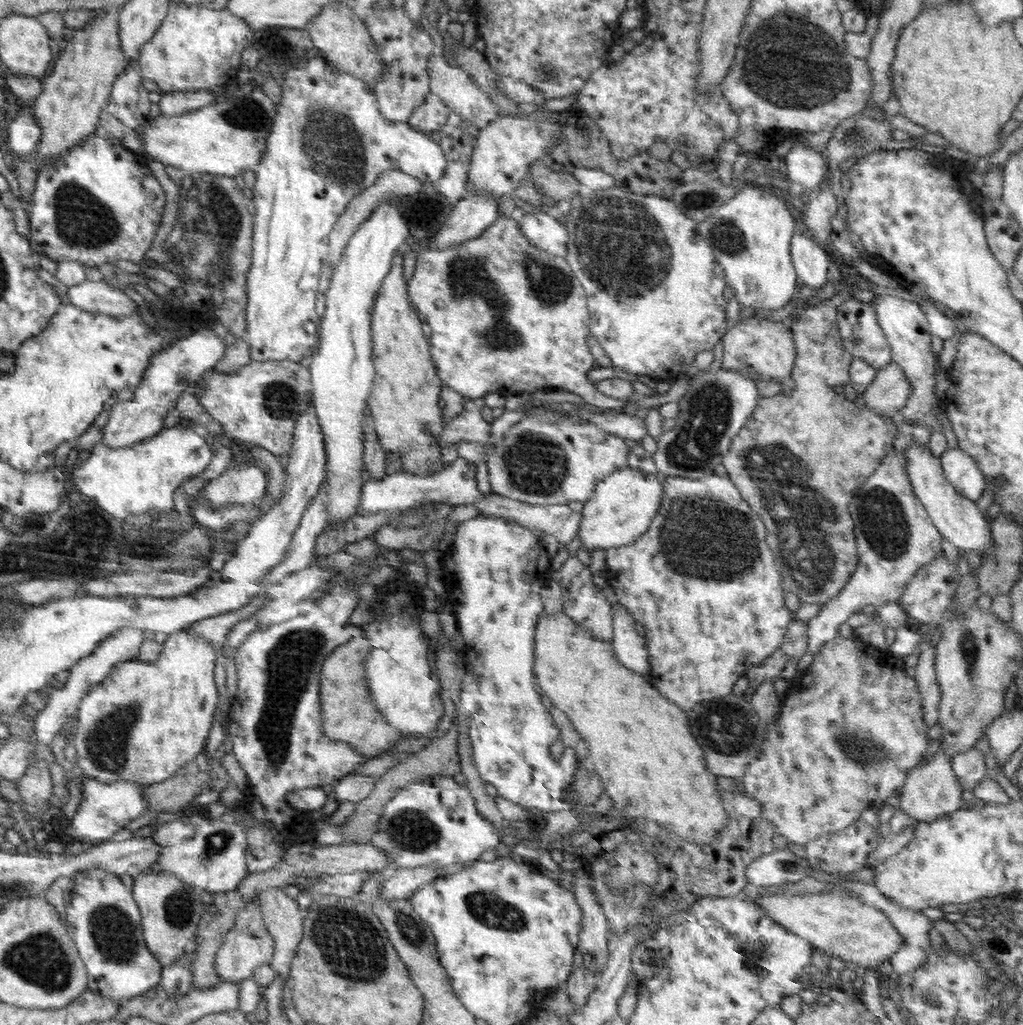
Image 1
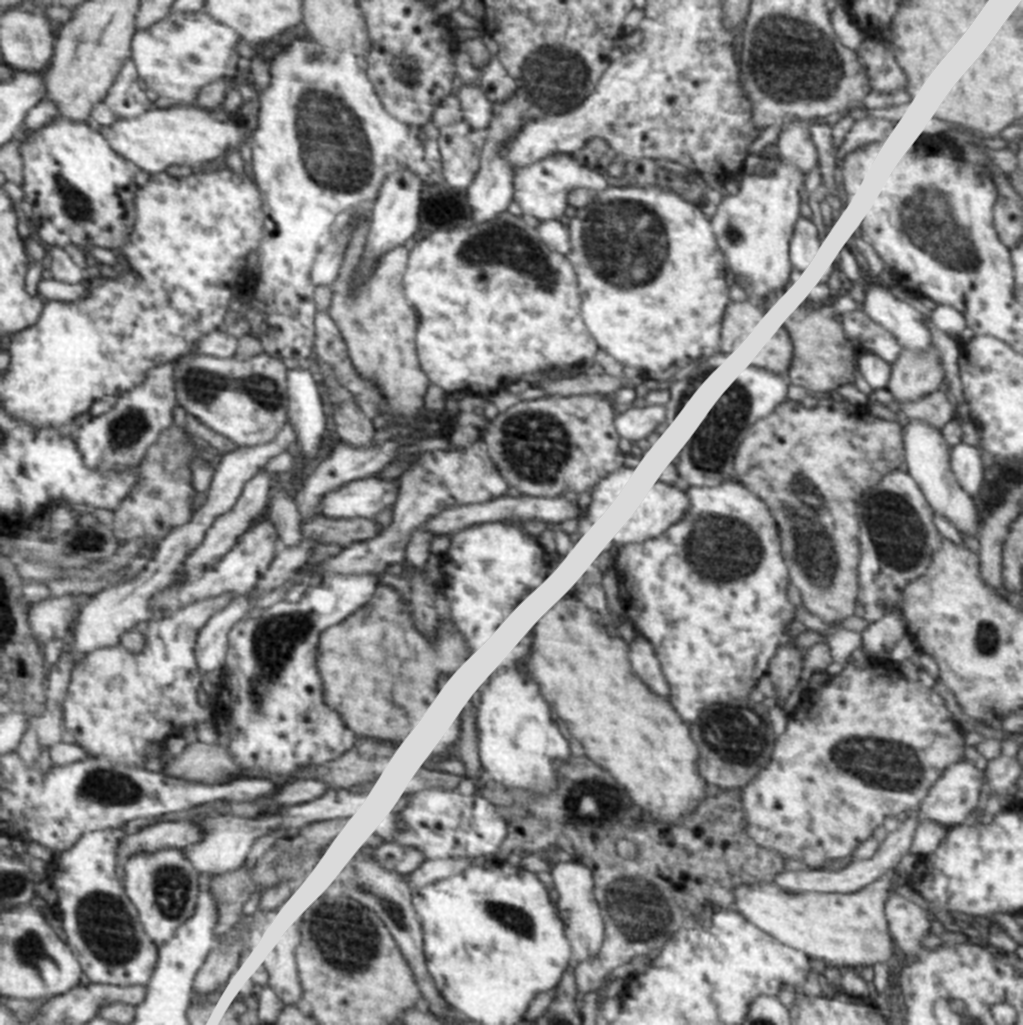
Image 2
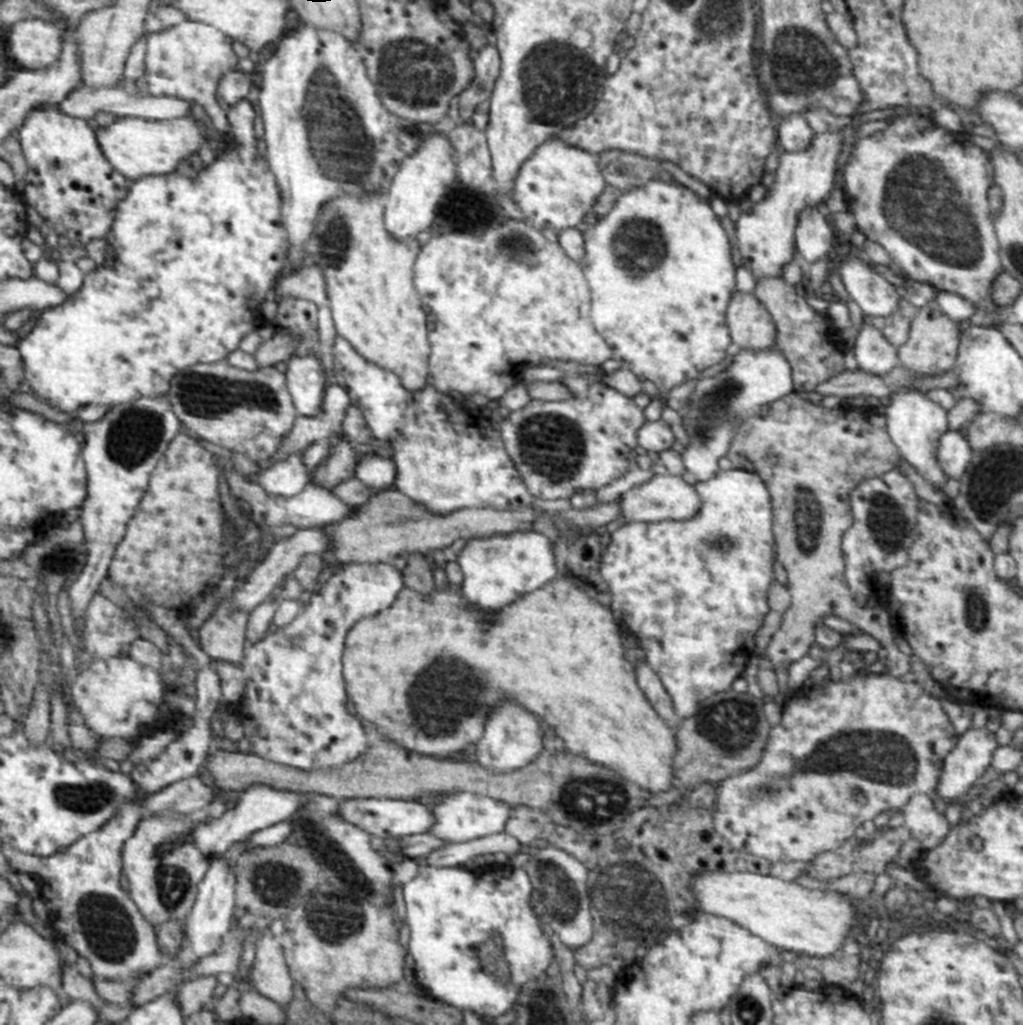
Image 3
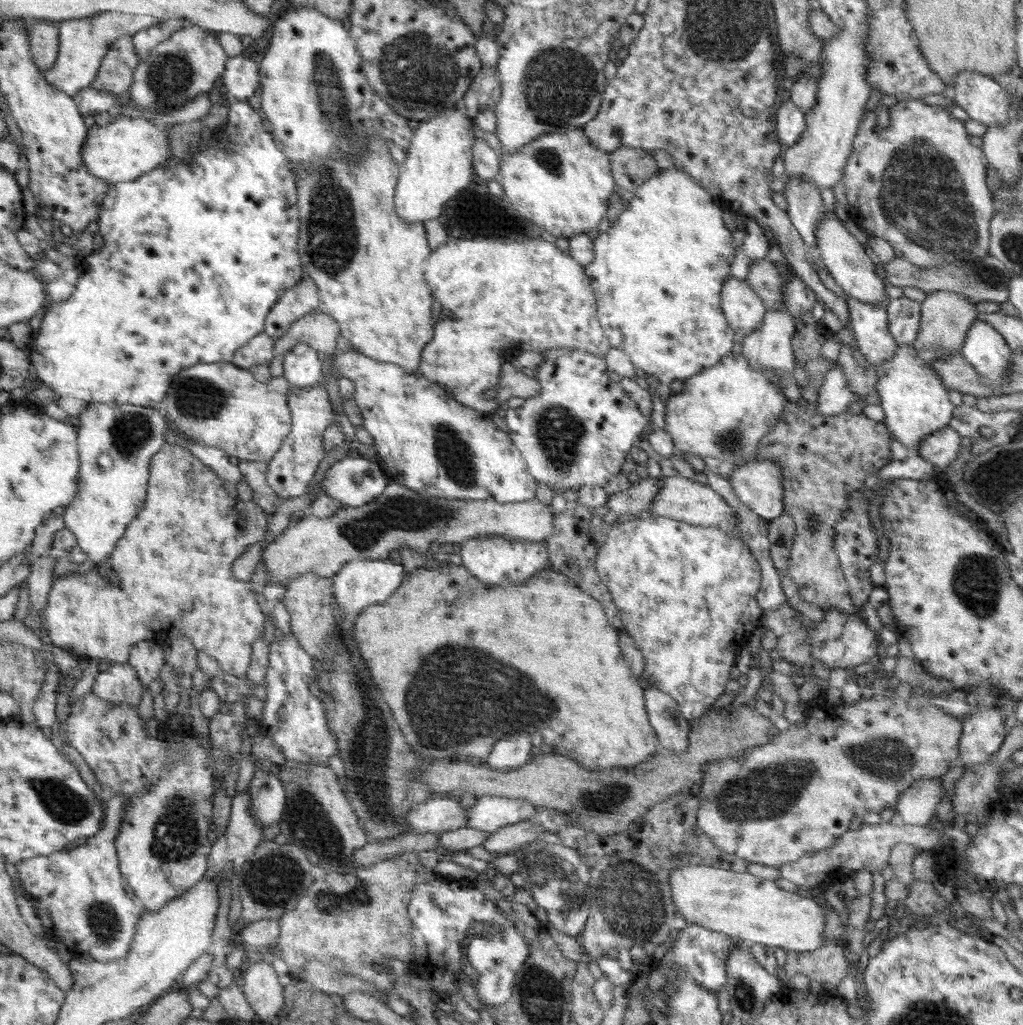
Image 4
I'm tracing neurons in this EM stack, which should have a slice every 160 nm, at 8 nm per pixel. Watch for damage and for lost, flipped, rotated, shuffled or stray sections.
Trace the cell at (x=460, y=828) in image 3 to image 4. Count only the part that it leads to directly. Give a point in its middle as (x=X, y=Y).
(x=490, y=813)

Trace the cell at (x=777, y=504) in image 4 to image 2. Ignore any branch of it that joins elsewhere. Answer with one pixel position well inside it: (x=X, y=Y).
(x=710, y=593)

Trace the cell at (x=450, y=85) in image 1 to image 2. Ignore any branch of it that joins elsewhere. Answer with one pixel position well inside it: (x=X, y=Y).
(x=478, y=111)

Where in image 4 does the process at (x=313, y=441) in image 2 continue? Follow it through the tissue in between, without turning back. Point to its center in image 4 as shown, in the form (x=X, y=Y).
(x=302, y=367)

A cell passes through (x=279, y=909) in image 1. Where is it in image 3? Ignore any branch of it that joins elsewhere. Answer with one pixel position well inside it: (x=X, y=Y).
(x=271, y=978)

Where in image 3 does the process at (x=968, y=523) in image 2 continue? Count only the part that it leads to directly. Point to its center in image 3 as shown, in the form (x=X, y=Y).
(x=915, y=424)

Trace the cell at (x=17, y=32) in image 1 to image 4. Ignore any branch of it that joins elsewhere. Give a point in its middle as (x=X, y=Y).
(x=43, y=35)

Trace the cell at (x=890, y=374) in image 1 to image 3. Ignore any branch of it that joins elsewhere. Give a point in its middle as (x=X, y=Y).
(x=933, y=345)

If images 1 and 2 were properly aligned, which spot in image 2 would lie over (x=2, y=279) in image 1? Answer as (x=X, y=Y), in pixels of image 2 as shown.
(x=0, y=277)

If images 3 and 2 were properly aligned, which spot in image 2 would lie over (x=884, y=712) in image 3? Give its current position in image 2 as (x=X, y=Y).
(x=894, y=720)

